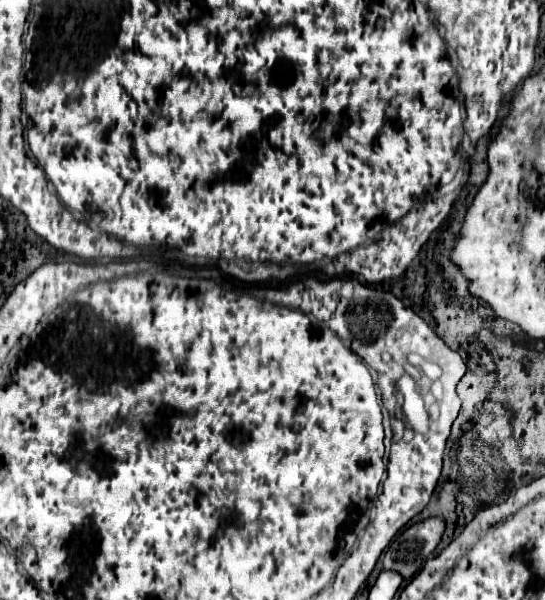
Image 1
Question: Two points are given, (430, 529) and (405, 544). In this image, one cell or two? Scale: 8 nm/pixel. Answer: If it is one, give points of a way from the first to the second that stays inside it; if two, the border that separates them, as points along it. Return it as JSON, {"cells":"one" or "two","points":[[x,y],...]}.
{"cells":"one","points":[[419,541]]}

